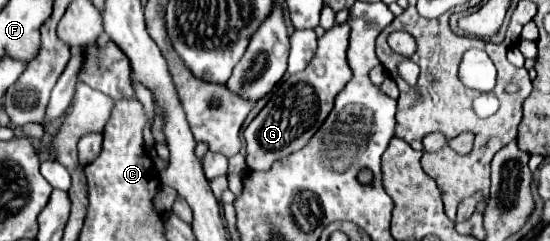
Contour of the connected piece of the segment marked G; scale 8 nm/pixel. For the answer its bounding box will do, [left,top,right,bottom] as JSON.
[244,23,352,171]

